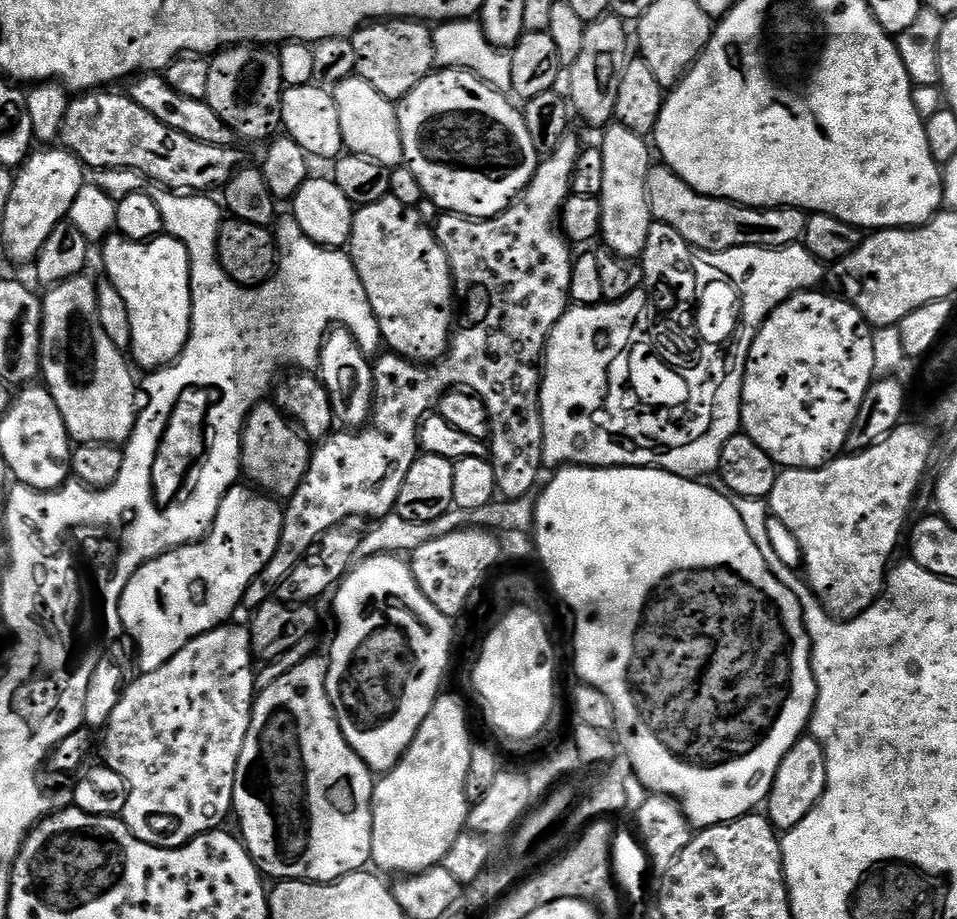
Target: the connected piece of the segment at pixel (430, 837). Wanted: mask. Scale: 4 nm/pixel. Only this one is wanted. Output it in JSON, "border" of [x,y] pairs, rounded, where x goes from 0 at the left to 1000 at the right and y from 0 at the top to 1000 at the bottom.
{"border":[[[461,755],[456,758],[454,768],[449,773],[449,777],[445,781],[445,786],[441,786],[441,790],[437,794],[437,799],[433,803],[433,807],[426,815],[422,817],[422,824],[414,830],[412,836],[400,841],[392,850],[389,860],[389,934],[388,939],[394,940],[398,945],[396,948],[414,949],[413,951],[434,951],[443,949],[446,945],[457,943],[463,937],[465,929],[470,925],[470,921],[481,911],[482,905],[486,904],[489,894],[489,880],[491,878],[487,868],[487,842],[491,838],[491,820],[495,813],[495,804],[489,798],[489,779],[485,776],[485,770],[472,757]]]}

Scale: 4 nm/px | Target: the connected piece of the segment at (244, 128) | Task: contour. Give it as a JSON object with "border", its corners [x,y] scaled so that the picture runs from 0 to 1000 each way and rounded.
{"border":[[[243,48],[241,52],[235,52],[220,62],[215,108],[224,124],[228,124],[228,128],[232,128],[232,133],[240,137],[252,153],[279,153],[294,143],[293,121],[298,95],[295,72],[283,51]]]}

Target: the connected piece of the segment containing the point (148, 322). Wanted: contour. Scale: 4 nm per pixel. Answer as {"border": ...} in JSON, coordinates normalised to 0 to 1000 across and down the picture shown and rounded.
{"border":[[[118,255],[108,262],[108,270],[112,308],[127,320],[132,342],[136,342],[136,387],[138,383],[141,399],[149,403],[175,400],[190,385],[199,363],[201,317],[194,268],[175,255],[153,262],[134,261]]]}

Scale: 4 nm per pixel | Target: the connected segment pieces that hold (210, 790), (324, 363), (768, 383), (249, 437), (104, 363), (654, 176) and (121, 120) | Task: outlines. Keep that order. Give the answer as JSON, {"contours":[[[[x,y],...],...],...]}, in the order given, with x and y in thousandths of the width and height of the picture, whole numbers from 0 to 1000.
{"contours":[[[[231,681],[222,688],[211,690],[203,694],[178,720],[173,720],[165,729],[143,734],[143,740],[138,745],[131,748],[125,753],[125,763],[115,777],[109,798],[109,825],[108,830],[117,836],[131,849],[134,857],[131,879],[127,885],[130,898],[148,916],[166,923],[189,923],[196,918],[204,910],[213,905],[225,905],[237,888],[243,887],[242,869],[245,868],[245,842],[249,838],[249,825],[253,825],[253,812],[257,812],[257,799],[261,794],[263,785],[263,767],[268,764],[270,750],[268,746],[269,728],[263,728],[265,711],[263,707],[263,690],[258,682],[242,683],[243,681]]],[[[348,356],[340,366],[334,382],[332,408],[339,417],[339,423],[345,429],[345,442],[352,458],[361,467],[379,466],[389,454],[389,437],[393,434],[389,397],[390,393],[377,381],[374,372],[361,357]]],[[[845,316],[834,318],[821,329],[814,331],[811,336],[798,347],[798,354],[790,361],[790,367],[783,373],[782,393],[777,399],[777,419],[773,430],[773,459],[776,473],[788,477],[800,494],[805,494],[807,502],[816,510],[820,509],[858,509],[875,494],[883,491],[886,473],[897,455],[897,446],[901,442],[901,433],[905,433],[905,424],[910,420],[915,404],[913,403],[913,372],[911,371],[912,358],[909,356],[902,342],[891,331],[877,321],[864,322],[861,316]]],[[[287,439],[269,440],[257,455],[255,470],[251,473],[251,507],[254,517],[260,518],[264,522],[260,523],[271,534],[285,542],[306,540],[318,523],[318,517],[322,515],[326,494],[327,489],[318,471],[288,443]]],[[[92,298],[74,300],[69,307],[55,309],[45,319],[46,345],[42,351],[42,404],[45,421],[61,437],[61,450],[69,459],[72,476],[79,483],[129,484],[138,474],[144,452],[144,413],[138,410],[139,402],[131,384],[107,359],[102,350],[101,306]]],[[[693,176],[682,177],[677,185],[677,219],[684,243],[704,246],[724,271],[754,276],[771,268],[816,270],[839,262],[845,232],[839,226],[785,226],[739,213],[725,207],[703,183]]],[[[97,98],[72,108],[69,126],[63,138],[63,147],[65,149],[66,160],[70,162],[70,164],[77,166],[77,169],[83,172],[85,178],[91,181],[93,184],[135,183],[141,187],[147,187],[152,194],[161,196],[164,200],[169,200],[173,205],[179,205],[181,207],[195,207],[201,211],[213,211],[218,207],[222,207],[217,205],[229,206],[242,190],[246,189],[247,184],[252,182],[253,178],[253,174],[251,174],[250,168],[247,166],[248,162],[246,160],[233,161],[232,159],[219,159],[218,157],[207,155],[203,150],[199,150],[194,146],[190,146],[186,141],[182,141],[178,137],[165,133],[165,128],[161,128],[161,124],[153,124],[153,120],[148,120],[148,115],[144,115],[144,111],[140,111],[137,103],[130,102],[130,104],[124,104],[124,102],[121,101],[121,98]]]]}

